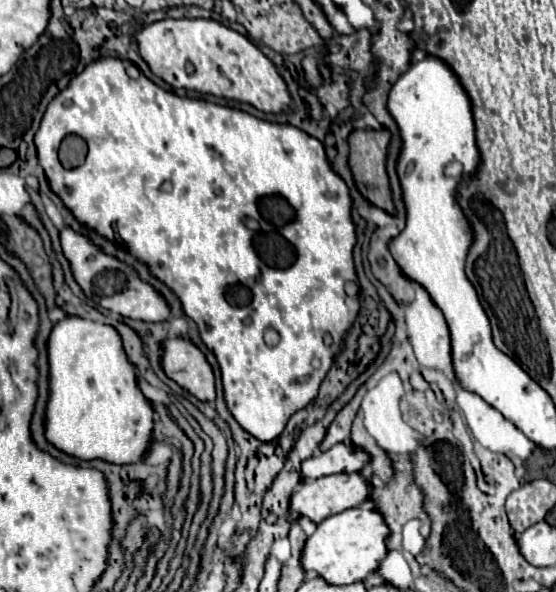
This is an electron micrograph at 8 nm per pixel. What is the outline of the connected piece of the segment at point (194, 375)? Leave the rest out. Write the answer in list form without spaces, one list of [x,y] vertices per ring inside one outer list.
[[[170,337],[164,341],[162,357],[164,373],[174,379],[182,389],[190,391],[200,401],[214,403],[216,399],[216,379],[204,353],[190,341],[182,337]]]

